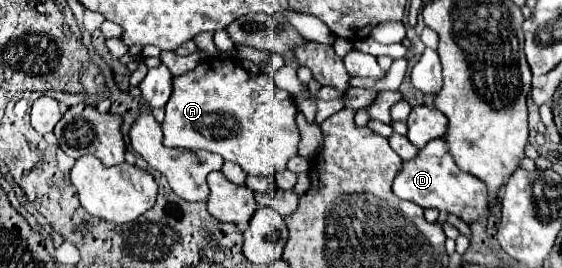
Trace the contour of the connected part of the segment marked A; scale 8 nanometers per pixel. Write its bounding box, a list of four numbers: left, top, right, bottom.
[163,59,299,175]

